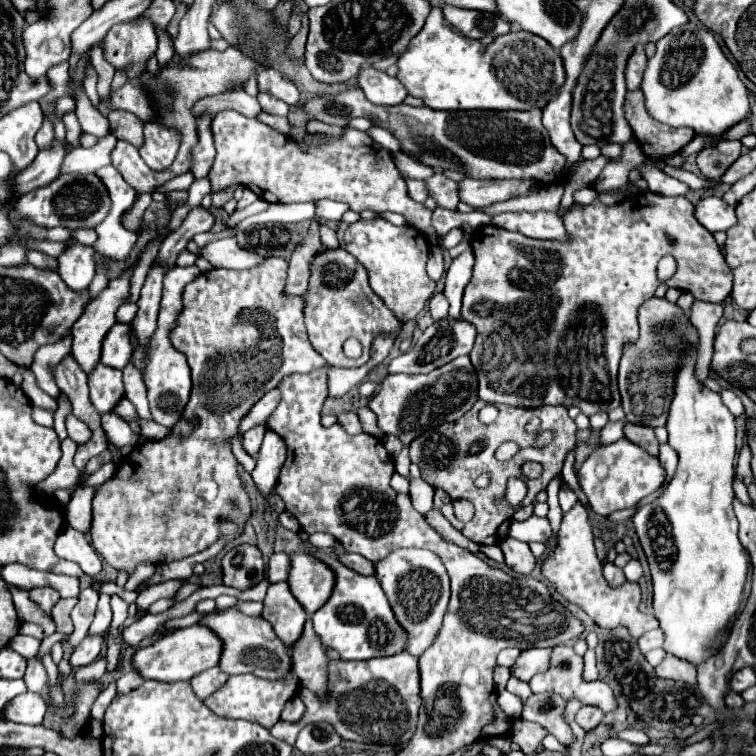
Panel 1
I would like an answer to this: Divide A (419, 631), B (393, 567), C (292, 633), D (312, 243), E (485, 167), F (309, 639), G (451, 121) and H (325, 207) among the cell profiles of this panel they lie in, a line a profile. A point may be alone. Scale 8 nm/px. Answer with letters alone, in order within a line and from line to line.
A B
C
D
E G
F
H

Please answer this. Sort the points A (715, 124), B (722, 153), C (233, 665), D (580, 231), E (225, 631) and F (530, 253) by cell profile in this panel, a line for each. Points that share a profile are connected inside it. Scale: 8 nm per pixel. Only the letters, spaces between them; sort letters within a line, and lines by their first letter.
A
B
C E
D F

